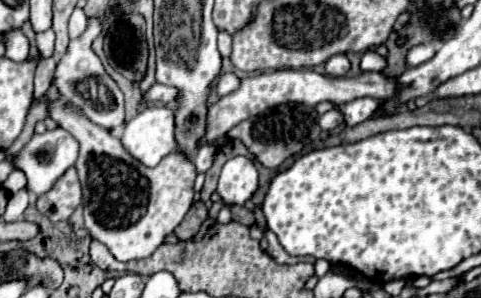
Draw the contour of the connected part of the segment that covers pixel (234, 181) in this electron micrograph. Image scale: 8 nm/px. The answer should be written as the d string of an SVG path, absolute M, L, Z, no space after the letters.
M231 157L219 175L217 193L223 205L245 205L259 189L259 171L249 157Z

